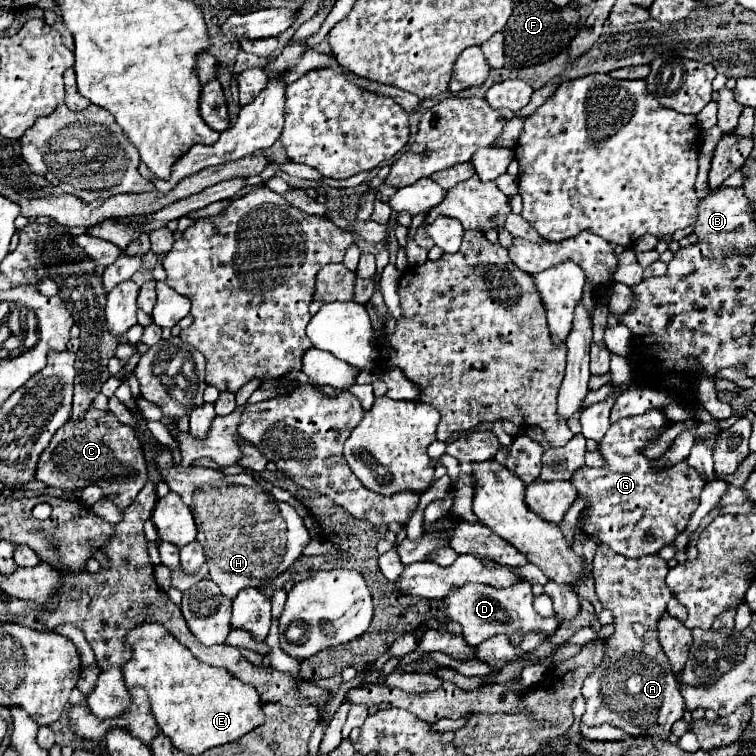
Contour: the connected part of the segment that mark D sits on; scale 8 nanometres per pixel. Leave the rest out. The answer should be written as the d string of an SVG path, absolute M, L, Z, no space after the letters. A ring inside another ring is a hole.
M520 580L518 584L512 584L510 588L488 588L488 584L466 584L462 588L454 588L450 596L446 596L444 602L444 620L438 628L438 632L444 634L446 626L450 622L458 622L462 626L462 634L470 646L478 646L486 638L492 638L494 634L510 634L514 630L530 632L540 630L544 634L552 634L558 624L554 618L542 618L532 608L532 590L530 582Z

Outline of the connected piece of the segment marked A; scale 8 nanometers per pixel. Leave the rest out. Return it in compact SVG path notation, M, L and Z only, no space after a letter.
M604 544L598 546L592 576L602 606L610 608L614 614L616 632L606 640L602 664L584 680L582 696L586 698L586 712L580 724L612 724L622 728L628 736L668 738L672 724L682 720L686 706L656 632L656 622L666 612L666 604L672 596L664 582L666 572L666 560L658 554L628 560Z

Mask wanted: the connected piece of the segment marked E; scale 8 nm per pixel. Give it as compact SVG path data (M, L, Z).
M138 624L126 634L126 644L132 646L132 658L122 668L124 684L128 690L136 686L148 690L158 728L178 750L202 754L208 748L238 740L264 722L260 698L254 688L242 684L224 668L202 664L166 628Z

